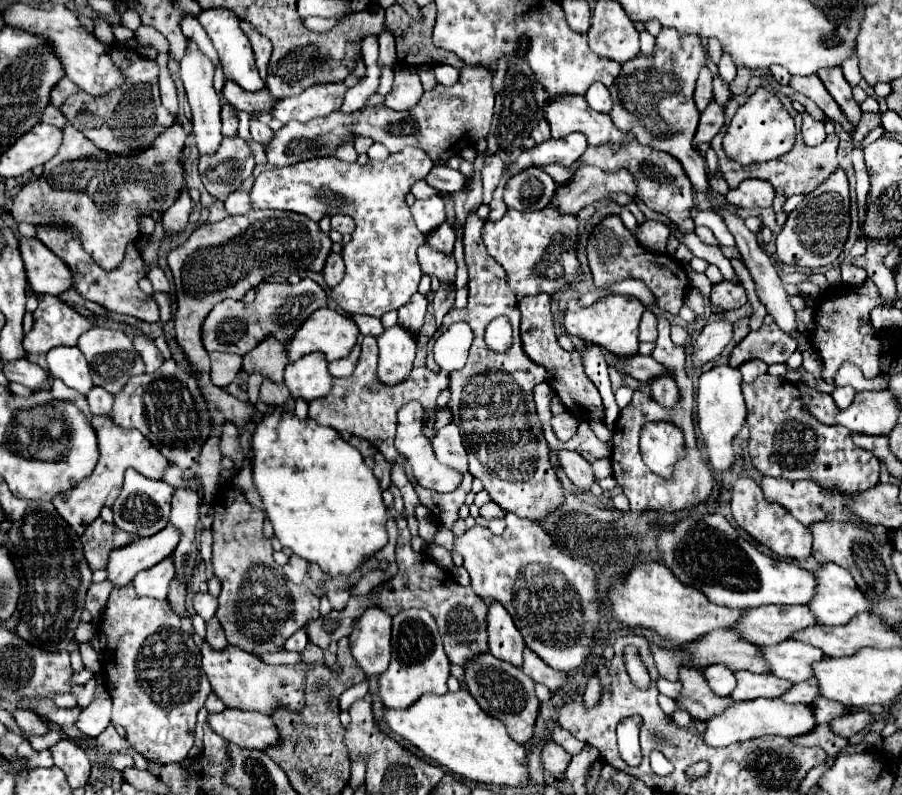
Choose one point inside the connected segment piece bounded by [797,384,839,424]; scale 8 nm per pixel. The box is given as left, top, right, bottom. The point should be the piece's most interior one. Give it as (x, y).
(821, 405)

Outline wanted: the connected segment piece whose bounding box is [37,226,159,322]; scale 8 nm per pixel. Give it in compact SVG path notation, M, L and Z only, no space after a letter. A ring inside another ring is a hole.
M37 226L37 234L39 234L39 240L47 248L51 248L61 260L67 262L67 266L73 272L73 288L85 300L97 302L99 306L103 306L111 312L117 312L117 314L129 314L129 316L135 316L135 318L145 320L145 322L159 322L157 302L151 296L143 294L139 284L137 284L145 276L145 266L143 266L141 254L137 252L137 248L133 244L129 244L123 264L111 272L105 272L93 262L93 258L87 256L87 252L81 248L81 242L67 228L63 228L63 226Z

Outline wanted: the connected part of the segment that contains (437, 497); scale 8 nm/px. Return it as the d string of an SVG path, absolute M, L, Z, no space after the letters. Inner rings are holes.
M407 470L407 476L409 476L411 484L417 486L415 490L417 490L417 496L419 496L421 504L429 508L429 512L435 516L437 524L443 526L443 528L447 528L447 530L451 530L453 522L459 518L459 508L465 504L465 498L471 492L473 478L467 476L467 478L463 478L463 482L461 482L461 486L457 490L453 490L449 494L439 494L435 490L427 490L423 486L419 488L417 480L413 478L413 472Z

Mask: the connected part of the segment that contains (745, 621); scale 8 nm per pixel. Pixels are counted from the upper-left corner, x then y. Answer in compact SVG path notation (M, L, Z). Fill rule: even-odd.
M759 606L743 614L735 630L739 630L745 640L767 646L785 642L795 632L813 624L819 624L819 620L807 606Z

